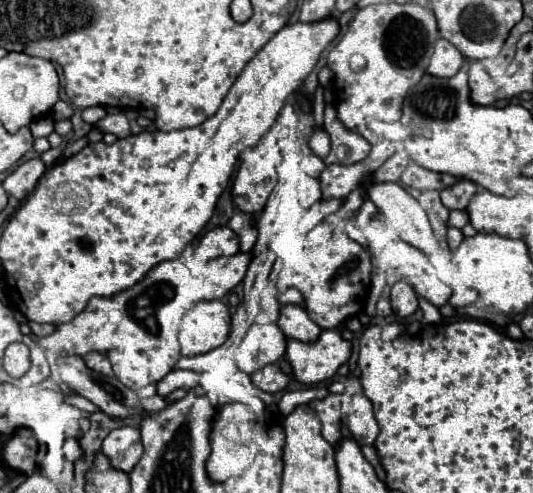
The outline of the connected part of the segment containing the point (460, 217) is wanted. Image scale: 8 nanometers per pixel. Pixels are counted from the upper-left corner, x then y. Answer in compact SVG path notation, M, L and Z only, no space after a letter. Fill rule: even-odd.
M452 210L448 224L450 226L456 226L456 228L464 228L468 224L468 220L470 218L468 218L468 212L466 210Z

